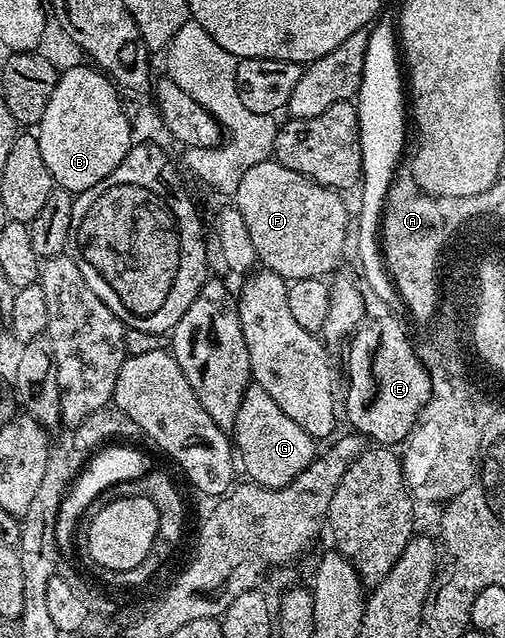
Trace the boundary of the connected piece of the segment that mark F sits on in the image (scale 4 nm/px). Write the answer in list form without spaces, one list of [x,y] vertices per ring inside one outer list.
[[[269,159],[254,163],[242,174],[234,204],[250,231],[259,264],[291,283],[311,277],[327,278],[340,261],[344,244],[350,241],[348,205],[335,189],[316,185],[308,177],[290,171]]]

